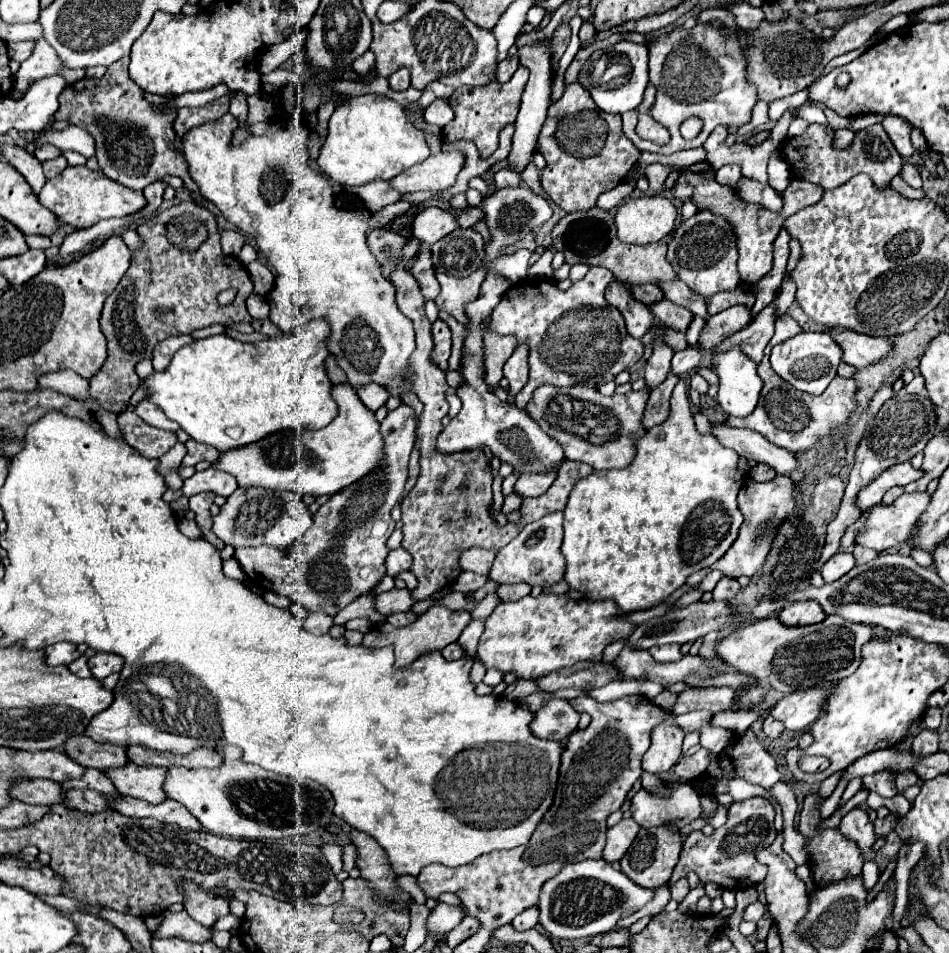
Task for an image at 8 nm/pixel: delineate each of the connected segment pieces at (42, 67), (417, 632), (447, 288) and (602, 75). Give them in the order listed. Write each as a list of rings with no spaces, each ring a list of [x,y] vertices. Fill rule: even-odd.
[[[44,38],[34,40],[32,56],[20,64],[20,70],[14,76],[14,86],[18,90],[26,90],[32,80],[50,76],[50,74],[60,74],[66,78],[68,84],[80,80],[86,76],[86,70],[64,70],[62,60],[58,60],[58,54],[46,44]]]
[[[434,604],[424,614],[420,614],[418,620],[412,626],[408,626],[408,628],[392,628],[392,624],[388,624],[388,622],[372,626],[364,634],[362,646],[366,646],[366,648],[392,646],[394,652],[396,652],[396,668],[404,668],[404,666],[412,664],[414,660],[418,660],[422,654],[428,654],[428,652],[434,652],[434,650],[442,650],[450,642],[456,642],[458,636],[462,634],[462,630],[468,626],[468,622],[470,622],[470,614],[468,612],[454,612],[454,610],[444,608],[442,604]]]
[[[476,270],[466,278],[452,278],[446,274],[436,274],[442,292],[436,298],[436,306],[448,310],[460,324],[468,324],[464,306],[480,296],[480,286],[486,278],[486,270]]]
[[[624,40],[606,50],[596,50],[582,66],[578,82],[590,92],[594,104],[602,112],[624,114],[628,110],[634,110],[640,106],[644,90],[648,86],[648,48],[644,44]],[[620,68],[626,68],[624,74],[620,74]],[[628,68],[634,68],[634,72],[630,72]]]

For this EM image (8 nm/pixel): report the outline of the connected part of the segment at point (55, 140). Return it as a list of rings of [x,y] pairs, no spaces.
[[[70,126],[60,131],[48,130],[42,136],[36,136],[34,146],[40,148],[42,144],[54,144],[62,152],[64,150],[74,150],[74,152],[80,152],[82,156],[90,158],[90,156],[94,156],[94,144],[92,144],[92,140],[94,138],[88,132],[82,130],[82,128]]]

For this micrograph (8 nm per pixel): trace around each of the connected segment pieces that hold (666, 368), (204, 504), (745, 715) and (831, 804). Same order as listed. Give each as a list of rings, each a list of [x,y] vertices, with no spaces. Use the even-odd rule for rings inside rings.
[[[654,342],[654,352],[646,364],[646,376],[644,376],[648,392],[652,392],[658,384],[666,380],[666,376],[670,374],[672,356],[674,352],[664,342]]]
[[[200,492],[196,496],[190,496],[190,510],[196,514],[196,522],[204,532],[204,538],[214,544],[218,550],[224,548],[224,542],[220,542],[216,538],[216,534],[212,532],[212,516],[210,516],[210,506],[214,504],[214,492]]]
[[[740,710],[738,712],[722,711],[712,718],[713,726],[737,730],[742,734],[761,716],[761,710]],[[750,711],[750,712],[749,712]]]
[[[841,779],[834,792],[821,804],[820,815],[822,819],[829,818],[836,811],[847,784],[846,780]]]

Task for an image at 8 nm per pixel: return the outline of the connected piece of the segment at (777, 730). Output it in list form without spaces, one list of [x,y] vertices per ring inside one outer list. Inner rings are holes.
[[[766,716],[766,720],[764,720],[764,734],[768,738],[778,738],[782,734],[782,730],[784,730],[784,724],[780,724],[772,716]]]

